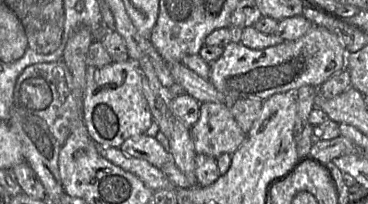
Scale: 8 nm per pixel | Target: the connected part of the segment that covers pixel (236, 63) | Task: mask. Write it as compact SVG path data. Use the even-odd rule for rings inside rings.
M324 27L311 30L294 41L262 50L254 50L240 43L230 42L219 59L210 64L209 81L225 96L227 104L242 98L265 100L274 94L296 92L309 85L319 88L334 74L346 68L348 52L343 43Z

